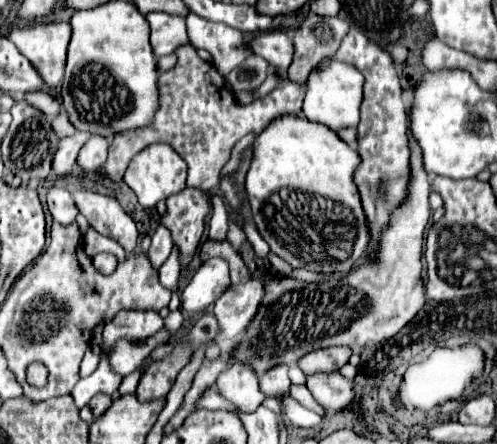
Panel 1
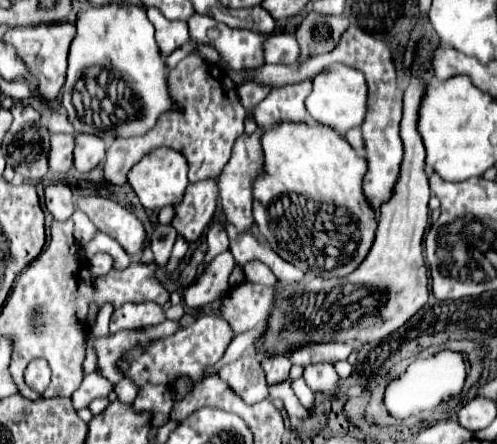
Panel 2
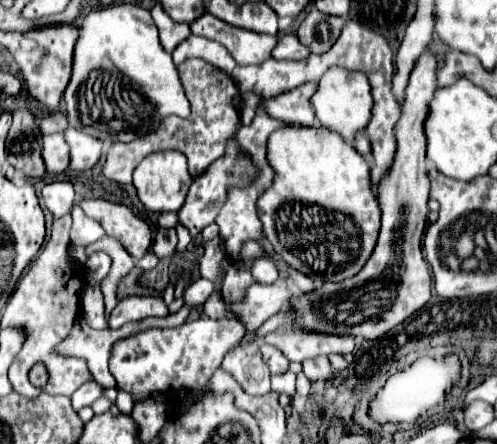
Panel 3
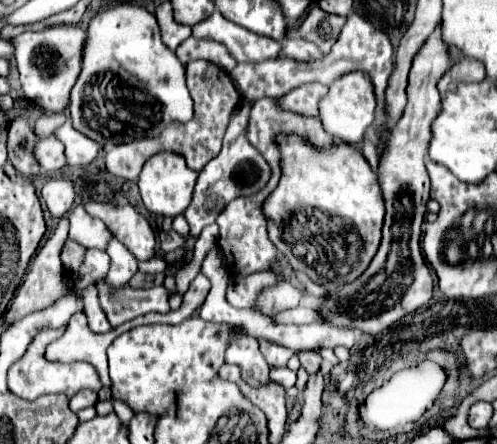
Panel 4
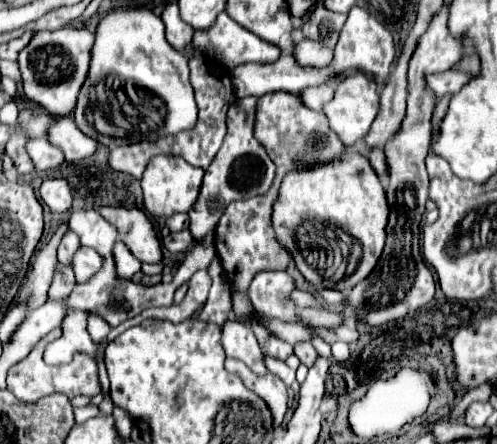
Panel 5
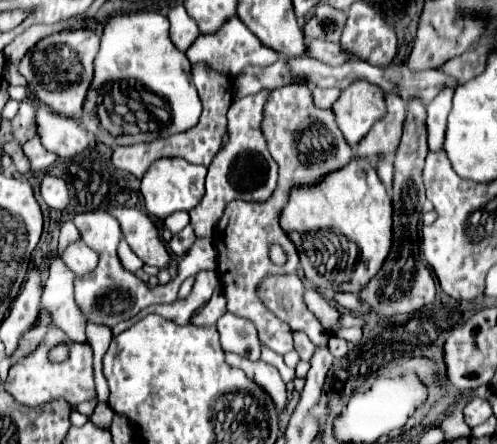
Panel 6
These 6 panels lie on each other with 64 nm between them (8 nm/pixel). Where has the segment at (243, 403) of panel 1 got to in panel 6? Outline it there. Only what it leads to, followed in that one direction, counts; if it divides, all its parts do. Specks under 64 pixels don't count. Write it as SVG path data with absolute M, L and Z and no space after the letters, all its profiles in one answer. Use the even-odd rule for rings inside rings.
M226 312L216 322L216 328L220 332L220 342L222 342L224 350L240 352L240 356L248 356L250 360L260 358L258 332L256 332L256 326L250 320L240 318L232 312Z

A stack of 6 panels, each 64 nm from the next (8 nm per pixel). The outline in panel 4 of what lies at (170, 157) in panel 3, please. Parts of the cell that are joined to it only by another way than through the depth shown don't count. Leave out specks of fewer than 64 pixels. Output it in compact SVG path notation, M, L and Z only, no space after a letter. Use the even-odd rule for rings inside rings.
M160 152L160 154L154 154L144 164L140 178L138 178L138 188L140 188L140 196L148 212L174 218L178 214L184 214L184 210L190 206L196 180L198 180L198 172L188 168L182 156L176 156L174 152Z

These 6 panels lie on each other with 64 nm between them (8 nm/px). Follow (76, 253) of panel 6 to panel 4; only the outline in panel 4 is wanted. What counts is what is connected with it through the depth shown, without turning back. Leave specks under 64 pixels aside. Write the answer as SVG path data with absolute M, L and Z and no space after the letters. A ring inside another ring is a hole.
M96 248L86 250L84 262L74 274L74 286L76 288L92 286L96 280L100 280L100 276L108 274L108 268L110 268L110 256L106 252L100 252Z

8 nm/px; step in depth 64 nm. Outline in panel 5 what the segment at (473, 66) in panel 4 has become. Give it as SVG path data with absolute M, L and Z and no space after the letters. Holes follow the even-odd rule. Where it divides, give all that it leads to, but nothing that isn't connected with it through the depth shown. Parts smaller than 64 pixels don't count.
M446 70L446 72L432 74L430 78L426 78L426 84L440 98L440 96L444 96L444 92L448 92L448 94L458 92L462 88L462 84L466 84L468 80L470 80L470 76L464 76L462 72Z

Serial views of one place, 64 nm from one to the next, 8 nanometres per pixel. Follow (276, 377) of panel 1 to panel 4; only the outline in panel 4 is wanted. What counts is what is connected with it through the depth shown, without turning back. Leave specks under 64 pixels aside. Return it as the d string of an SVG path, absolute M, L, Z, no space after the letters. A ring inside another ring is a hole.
M258 338L258 342L260 342L260 352L264 354L264 358L266 358L266 362L270 366L286 366L286 362L292 356L292 350L290 348L272 344L272 342L264 340L264 338Z

